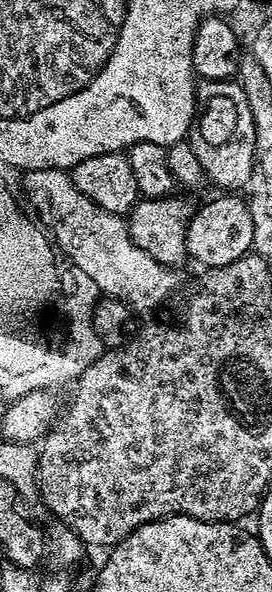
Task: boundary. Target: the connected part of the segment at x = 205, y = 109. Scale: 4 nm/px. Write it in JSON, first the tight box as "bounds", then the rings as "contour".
{"bounds":[193,79,255,190],"contour":[[[234,79],[202,81],[197,88],[197,112],[193,124],[196,133],[219,132],[211,144],[201,149],[206,179],[212,180],[219,190],[242,189],[255,165],[255,127],[242,86]]]}

